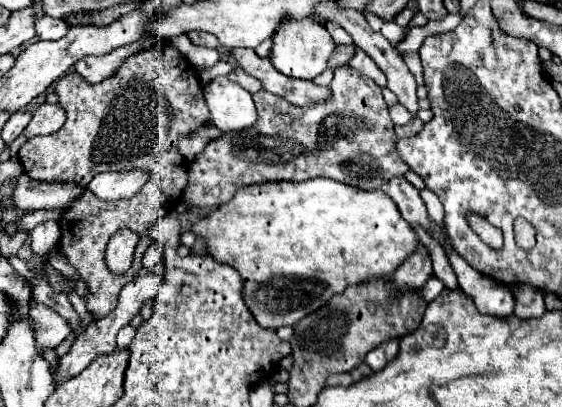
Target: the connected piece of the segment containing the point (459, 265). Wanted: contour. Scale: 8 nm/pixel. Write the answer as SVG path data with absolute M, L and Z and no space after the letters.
M445 235L445 241L449 245L445 255L457 275L459 287L473 299L479 313L495 315L495 317L509 317L513 313L513 305L515 305L511 289L503 283L493 281L491 277L485 277L483 273L477 273L471 265L467 265L465 259L459 257L459 253L453 249L447 235Z

